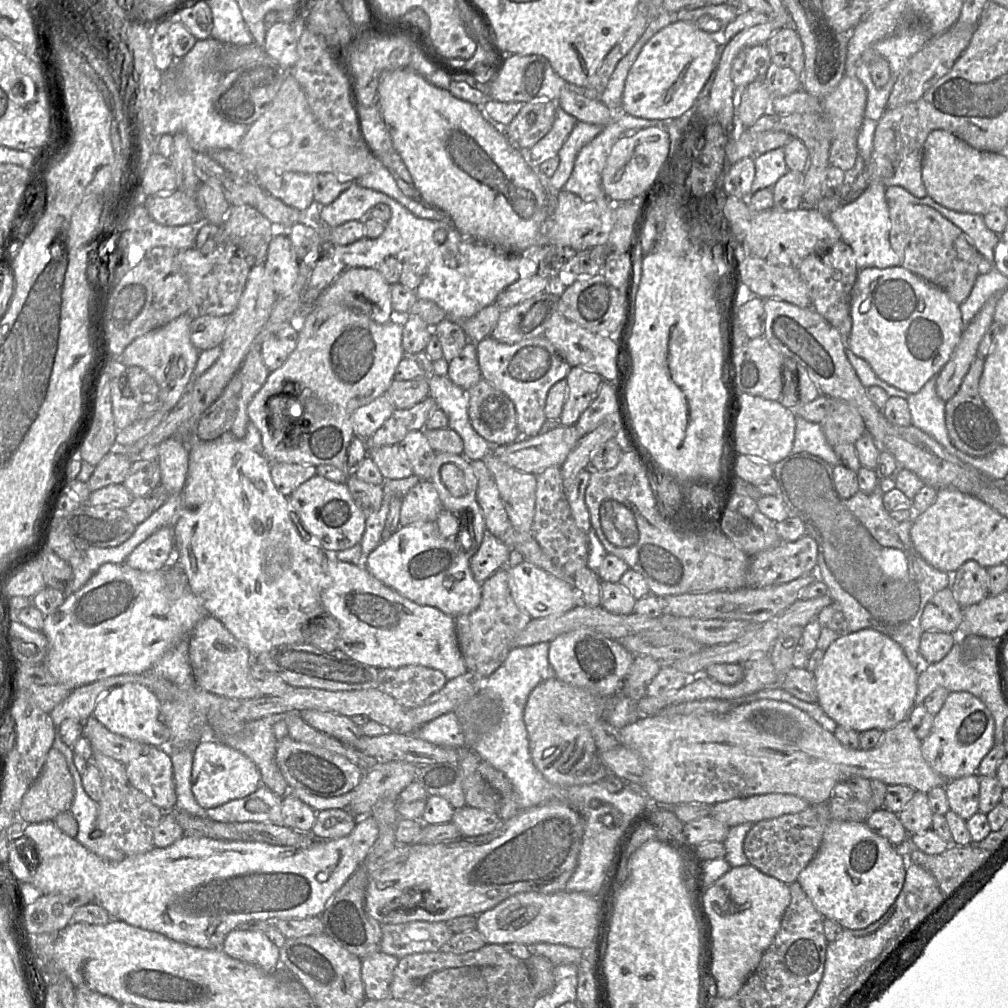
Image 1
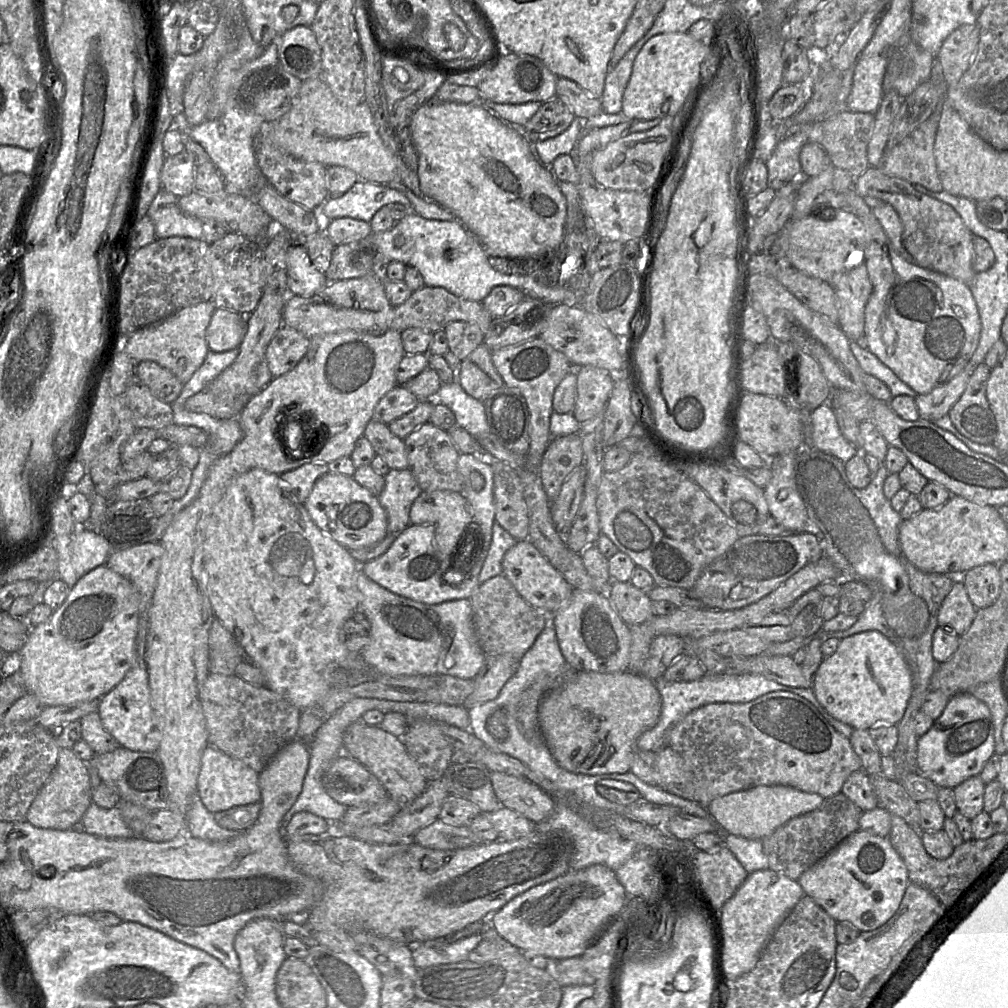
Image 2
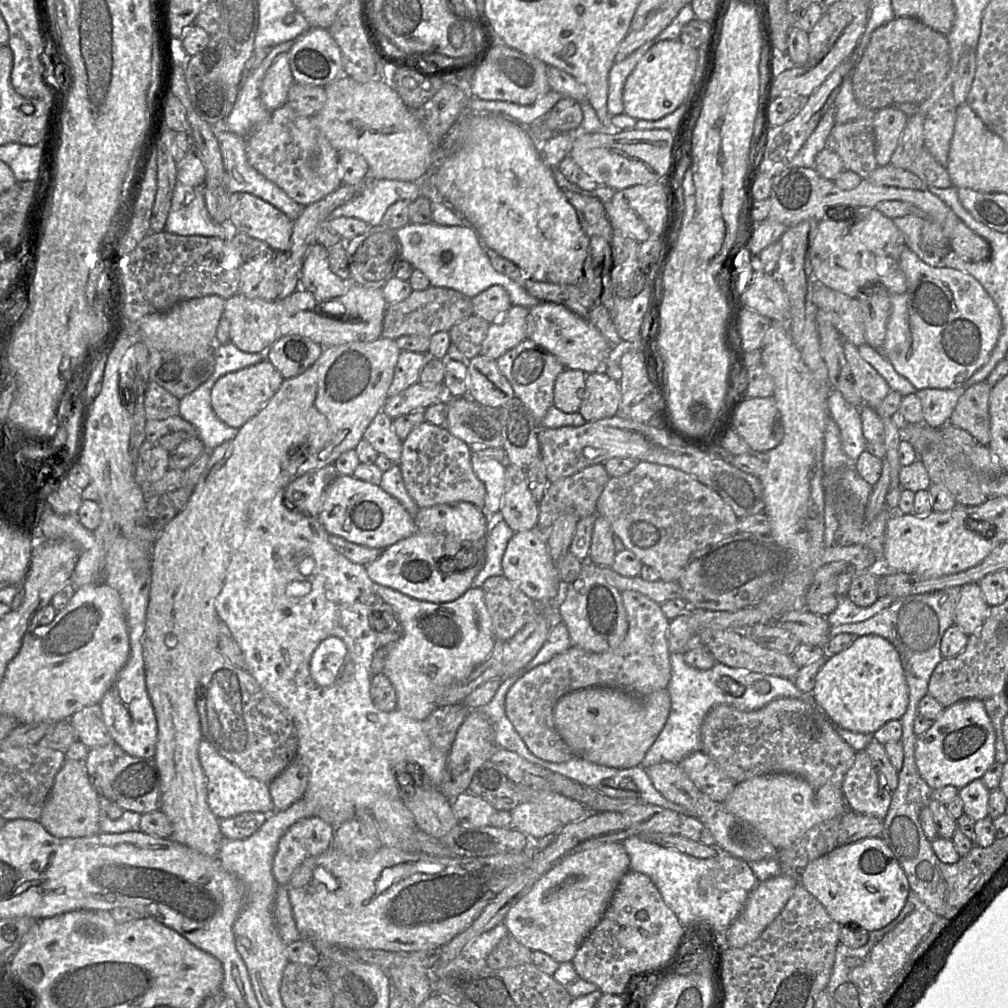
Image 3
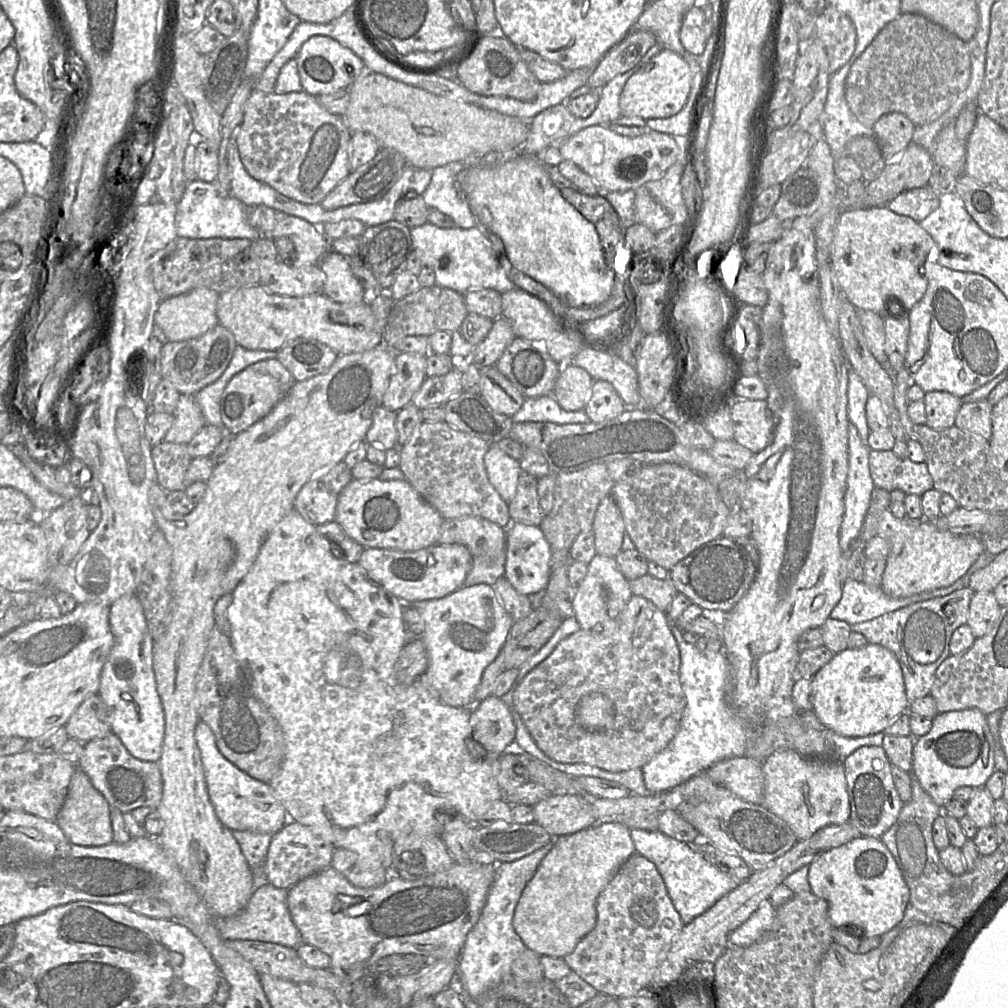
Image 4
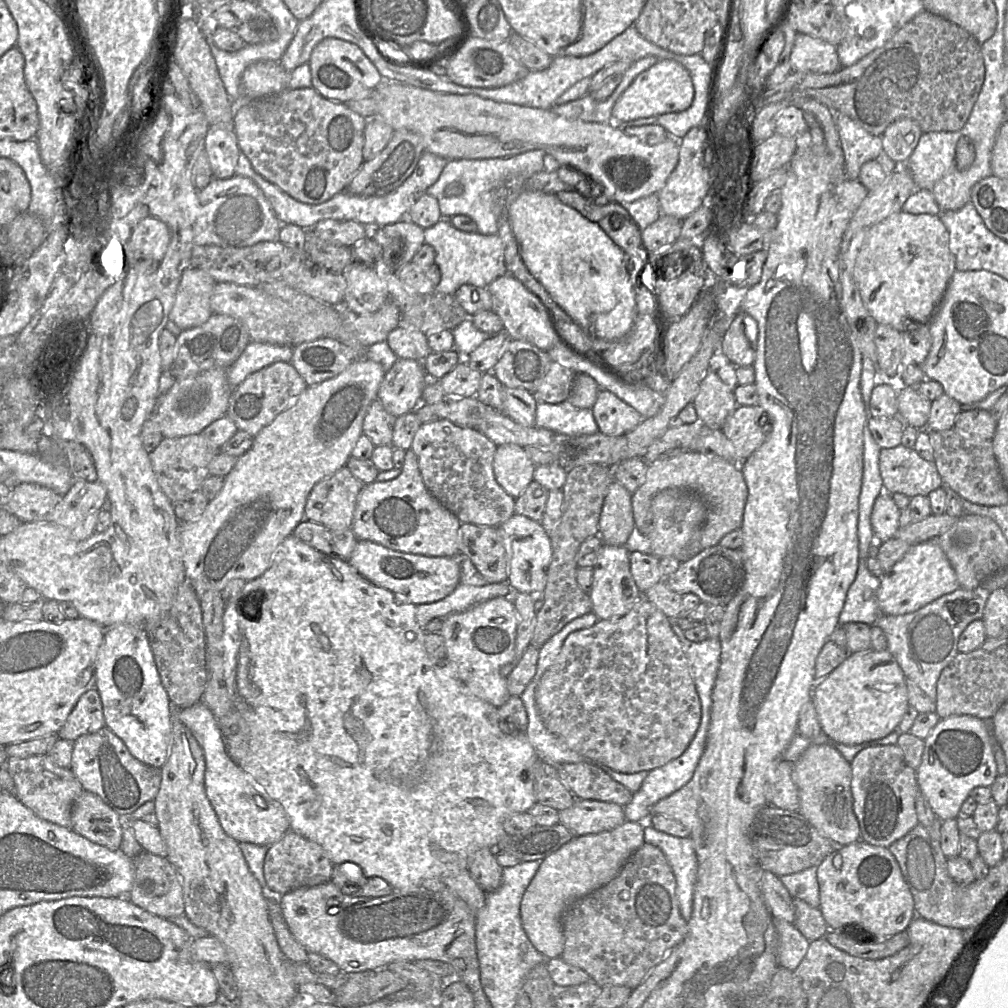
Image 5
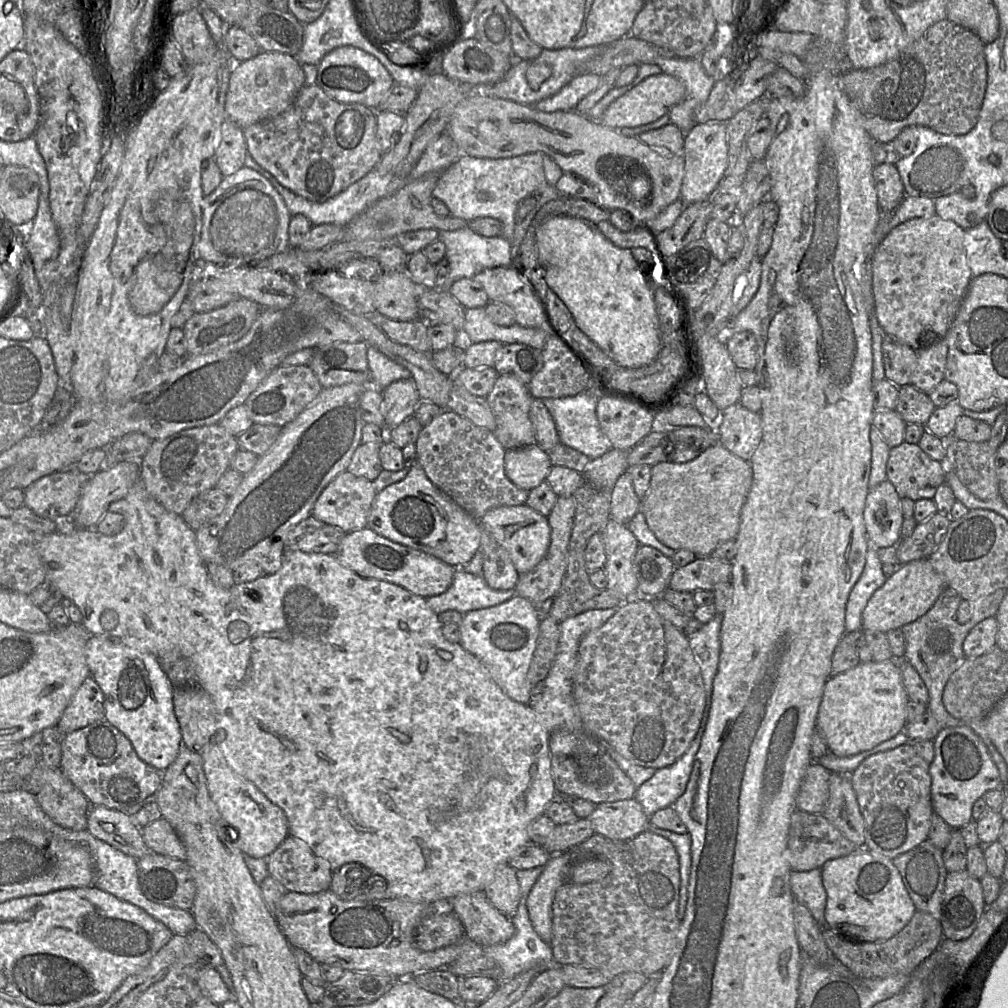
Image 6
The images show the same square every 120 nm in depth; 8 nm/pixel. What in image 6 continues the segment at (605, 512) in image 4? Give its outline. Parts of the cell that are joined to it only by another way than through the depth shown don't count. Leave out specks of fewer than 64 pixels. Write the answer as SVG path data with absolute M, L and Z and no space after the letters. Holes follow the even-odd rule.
M624 472L616 481L610 494L609 518L615 522L628 525L640 510L641 500L635 494L631 475Z

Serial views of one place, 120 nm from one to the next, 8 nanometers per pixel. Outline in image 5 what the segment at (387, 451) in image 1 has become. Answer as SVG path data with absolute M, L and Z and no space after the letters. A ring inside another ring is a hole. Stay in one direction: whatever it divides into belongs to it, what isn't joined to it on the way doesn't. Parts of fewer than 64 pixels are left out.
M376 399L368 408L363 421L363 434L374 446L392 446L393 429L396 417L389 414Z

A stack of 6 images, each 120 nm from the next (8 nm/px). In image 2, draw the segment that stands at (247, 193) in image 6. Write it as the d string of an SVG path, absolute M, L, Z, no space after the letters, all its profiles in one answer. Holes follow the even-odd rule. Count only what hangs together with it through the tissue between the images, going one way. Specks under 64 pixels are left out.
M161 190L153 199L147 216L151 219L156 239L186 237L203 239L203 221L181 211L178 198Z

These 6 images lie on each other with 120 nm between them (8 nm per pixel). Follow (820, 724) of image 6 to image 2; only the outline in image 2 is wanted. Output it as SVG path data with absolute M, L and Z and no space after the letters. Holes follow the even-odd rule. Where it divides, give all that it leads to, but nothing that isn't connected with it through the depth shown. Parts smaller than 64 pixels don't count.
M878 631L843 638L836 651L825 657L815 672L811 688L818 702L838 721L853 729L897 725L912 692L911 671L896 646Z

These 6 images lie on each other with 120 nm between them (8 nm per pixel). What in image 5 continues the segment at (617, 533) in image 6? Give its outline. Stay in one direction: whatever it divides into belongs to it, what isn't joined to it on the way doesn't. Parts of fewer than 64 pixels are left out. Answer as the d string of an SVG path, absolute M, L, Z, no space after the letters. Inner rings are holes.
M602 544L597 561L593 567L593 579L589 597L592 602L592 613L598 620L610 620L628 613L635 602L640 599L641 592L630 571L630 552L625 546Z

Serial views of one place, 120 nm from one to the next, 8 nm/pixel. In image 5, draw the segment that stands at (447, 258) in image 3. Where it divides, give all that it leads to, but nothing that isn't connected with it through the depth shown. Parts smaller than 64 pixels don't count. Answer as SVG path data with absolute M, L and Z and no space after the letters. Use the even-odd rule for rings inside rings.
M441 219L430 228L424 229L425 243L435 250L435 260L441 272L441 280L435 290L454 294L464 285L486 287L495 279L509 274L504 259L504 245L497 234L468 233L456 229L448 219Z

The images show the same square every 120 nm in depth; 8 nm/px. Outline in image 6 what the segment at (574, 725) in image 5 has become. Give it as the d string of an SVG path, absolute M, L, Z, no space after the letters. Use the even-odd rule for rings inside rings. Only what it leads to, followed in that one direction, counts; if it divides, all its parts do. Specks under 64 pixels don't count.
M650 598L636 599L633 602L623 602L619 607L617 607L616 613L612 617L610 617L603 624L603 626L601 626L598 629L590 631L581 639L578 647L577 661L573 672L573 697L583 724L584 732L586 732L588 735L592 736L593 738L600 740L600 742L605 742L606 744L612 746L620 755L634 762L635 764L638 764L643 767L654 768L656 770L673 764L678 758L680 758L688 750L690 744L692 743L699 729L706 704L706 695L705 695L704 683L703 683L700 666L692 652L688 638L683 634L682 630L676 628L671 622L665 620L656 612Z

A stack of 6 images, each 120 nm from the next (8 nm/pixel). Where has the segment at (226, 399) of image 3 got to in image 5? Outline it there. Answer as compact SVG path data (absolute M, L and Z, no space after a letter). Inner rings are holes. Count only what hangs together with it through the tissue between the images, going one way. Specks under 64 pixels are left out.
M277 362L249 375L230 397L228 416L238 430L255 436L280 413L295 404L307 384L290 362Z

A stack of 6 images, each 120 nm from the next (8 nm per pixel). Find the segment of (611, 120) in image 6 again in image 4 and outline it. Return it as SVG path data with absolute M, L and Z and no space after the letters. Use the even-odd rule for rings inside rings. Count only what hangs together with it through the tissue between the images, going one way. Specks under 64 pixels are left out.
M663 48L625 83L619 100L621 114L627 117L641 117L644 120L668 118L684 107L690 89L689 64L677 53Z

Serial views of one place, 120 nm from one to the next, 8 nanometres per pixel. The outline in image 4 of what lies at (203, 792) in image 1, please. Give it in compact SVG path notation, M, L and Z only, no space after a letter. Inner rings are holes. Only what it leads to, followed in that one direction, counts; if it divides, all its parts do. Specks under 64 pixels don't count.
M199 720L195 739L200 751L210 801L218 819L231 831L276 834L289 817L269 783L250 777L228 761L219 751L211 728Z

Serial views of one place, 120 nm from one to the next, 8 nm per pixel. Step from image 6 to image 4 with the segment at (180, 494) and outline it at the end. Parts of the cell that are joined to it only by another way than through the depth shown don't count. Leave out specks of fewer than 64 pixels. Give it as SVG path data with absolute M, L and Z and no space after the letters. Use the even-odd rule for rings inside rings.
M161 442L152 448L152 459L157 473L157 483L166 491L184 491L184 476L194 459L187 444Z

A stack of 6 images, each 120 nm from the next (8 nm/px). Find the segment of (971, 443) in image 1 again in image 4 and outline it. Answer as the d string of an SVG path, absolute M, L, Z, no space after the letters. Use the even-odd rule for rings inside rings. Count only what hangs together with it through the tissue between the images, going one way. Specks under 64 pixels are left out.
M988 399L962 403L955 418L955 426L963 431L982 436L987 441L992 436L992 406Z

